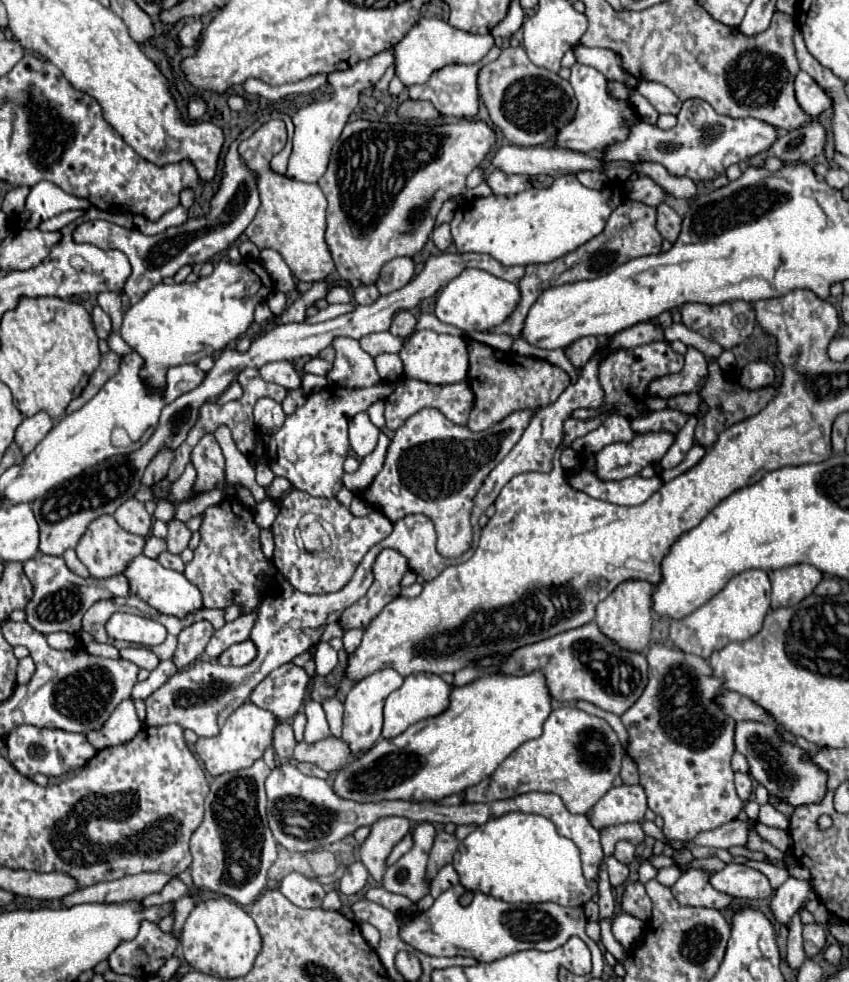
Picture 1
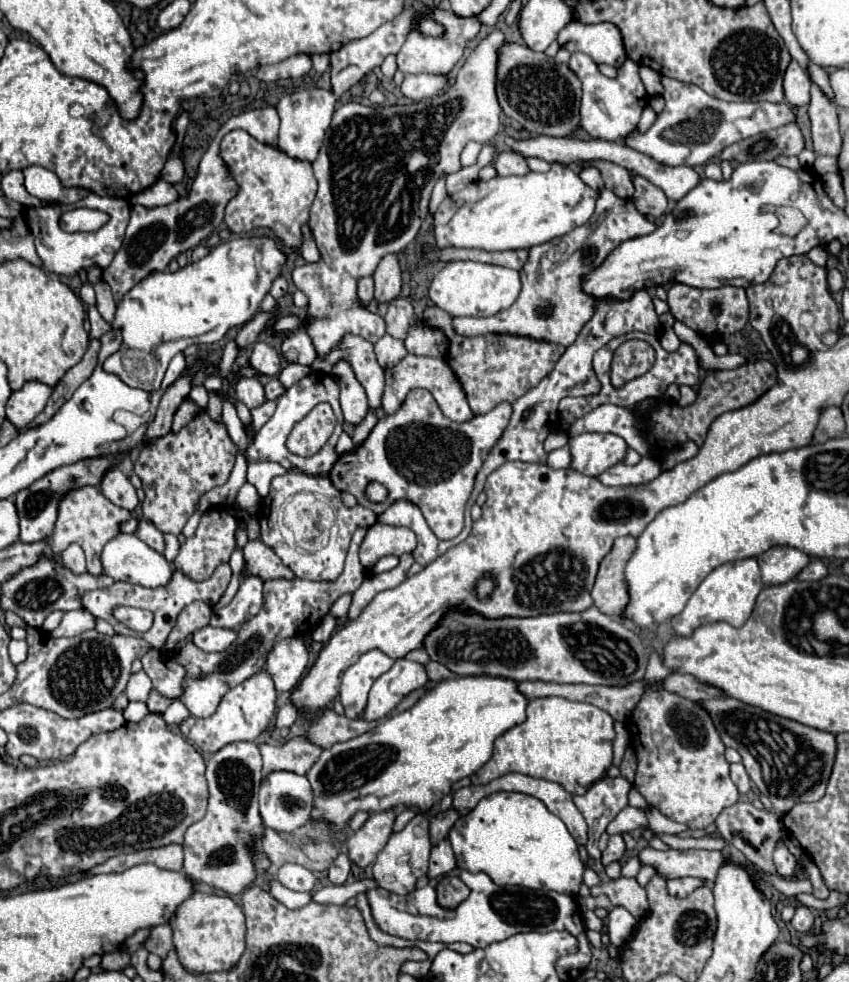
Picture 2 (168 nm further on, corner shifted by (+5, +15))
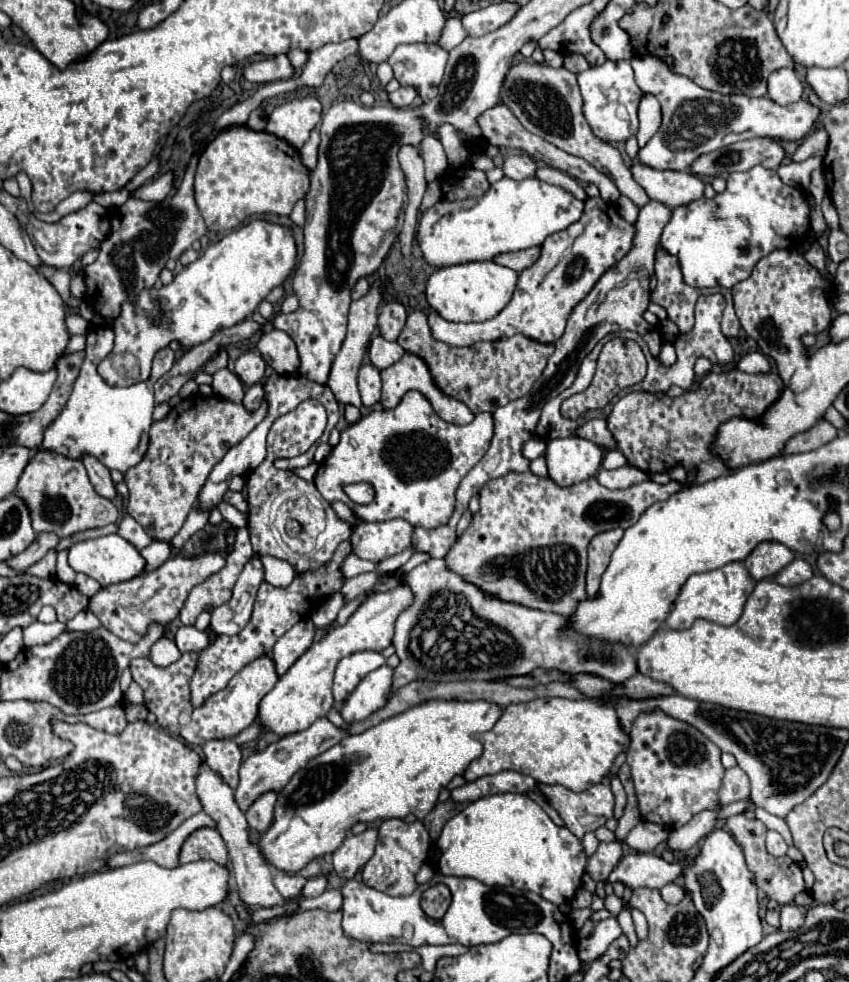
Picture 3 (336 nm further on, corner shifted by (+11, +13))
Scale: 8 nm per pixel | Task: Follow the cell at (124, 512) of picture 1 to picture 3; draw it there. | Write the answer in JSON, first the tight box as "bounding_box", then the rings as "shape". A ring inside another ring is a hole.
{"bounding_box":[82,455,116,499],"shape":[[[82,455],[82,463],[88,471],[88,477],[90,477],[96,493],[106,499],[114,499],[116,489],[114,489],[114,481],[110,479],[110,471],[92,455]]]}

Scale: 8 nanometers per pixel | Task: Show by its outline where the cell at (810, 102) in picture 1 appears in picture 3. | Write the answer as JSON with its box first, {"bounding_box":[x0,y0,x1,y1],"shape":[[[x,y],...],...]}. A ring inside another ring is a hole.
{"bounding_box":[768,69,804,105],"shape":[[[778,69],[768,77],[768,97],[778,105],[790,105],[802,97],[804,85],[794,69]]]}

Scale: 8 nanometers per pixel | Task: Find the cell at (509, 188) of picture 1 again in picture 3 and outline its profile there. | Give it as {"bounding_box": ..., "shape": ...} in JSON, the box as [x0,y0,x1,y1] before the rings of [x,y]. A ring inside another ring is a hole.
{"bounding_box":[502,155,538,179],"shape":[[[512,155],[504,161],[502,165],[504,175],[510,179],[528,179],[528,177],[536,177],[536,169],[538,165],[534,163],[534,159],[530,159],[528,155]]]}

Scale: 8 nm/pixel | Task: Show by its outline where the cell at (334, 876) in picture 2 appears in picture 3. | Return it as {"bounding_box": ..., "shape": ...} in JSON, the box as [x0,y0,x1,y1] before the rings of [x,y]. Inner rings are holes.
{"bounding_box":[300,875,326,899],"shape":[[[320,875],[316,879],[308,879],[304,889],[300,891],[300,899],[306,899],[306,897],[318,897],[320,893],[324,893],[326,889],[326,877]]]}

